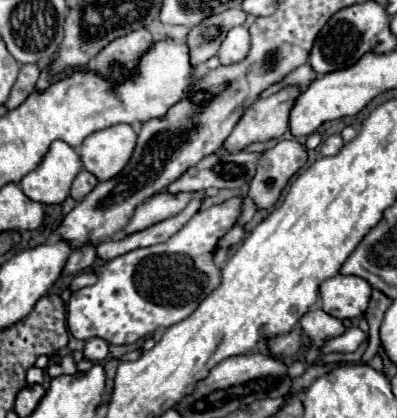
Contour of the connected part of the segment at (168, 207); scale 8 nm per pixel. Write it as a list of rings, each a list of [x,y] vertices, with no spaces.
[[[159,192],[159,194],[151,196],[143,204],[139,204],[139,208],[135,210],[131,222],[125,228],[125,234],[139,232],[143,228],[149,228],[151,224],[157,224],[165,218],[171,218],[171,216],[179,214],[187,206],[187,202],[191,198],[197,198],[197,196],[205,198],[207,194],[205,192],[177,192],[177,194]]]

